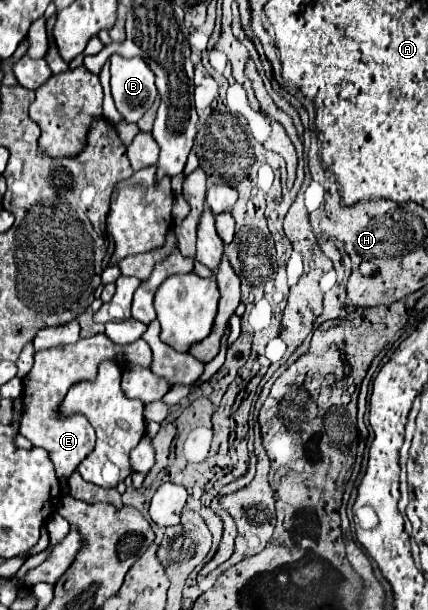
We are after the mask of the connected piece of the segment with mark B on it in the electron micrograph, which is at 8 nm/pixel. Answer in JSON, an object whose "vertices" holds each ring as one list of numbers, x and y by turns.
{"vertices":[[116,53,110,57,110,75,116,109,124,121,140,121,144,111,148,111,158,97,158,89,154,85,156,77,142,59,124,59]]}

